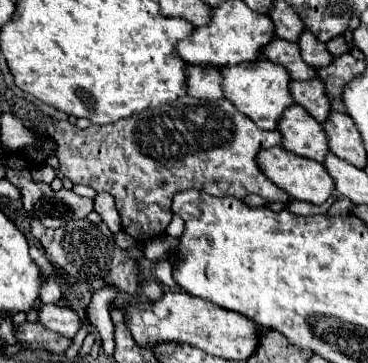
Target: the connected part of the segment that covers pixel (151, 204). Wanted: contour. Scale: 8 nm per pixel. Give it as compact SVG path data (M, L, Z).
M179 97L177 101L145 109L133 113L127 119L121 119L111 125L91 125L87 129L79 129L69 121L55 121L47 127L49 137L59 143L55 155L59 155L61 173L79 185L89 185L95 191L107 191L115 197L117 211L121 215L123 231L135 239L149 239L165 233L171 221L171 199L175 191L181 189L199 189L215 197L235 197L245 199L249 193L257 193L271 203L285 203L289 201L287 193L281 193L269 179L257 169L255 155L265 147L273 147L281 143L277 131L263 131L259 129L249 117L239 113L229 101L205 101L193 97Z

